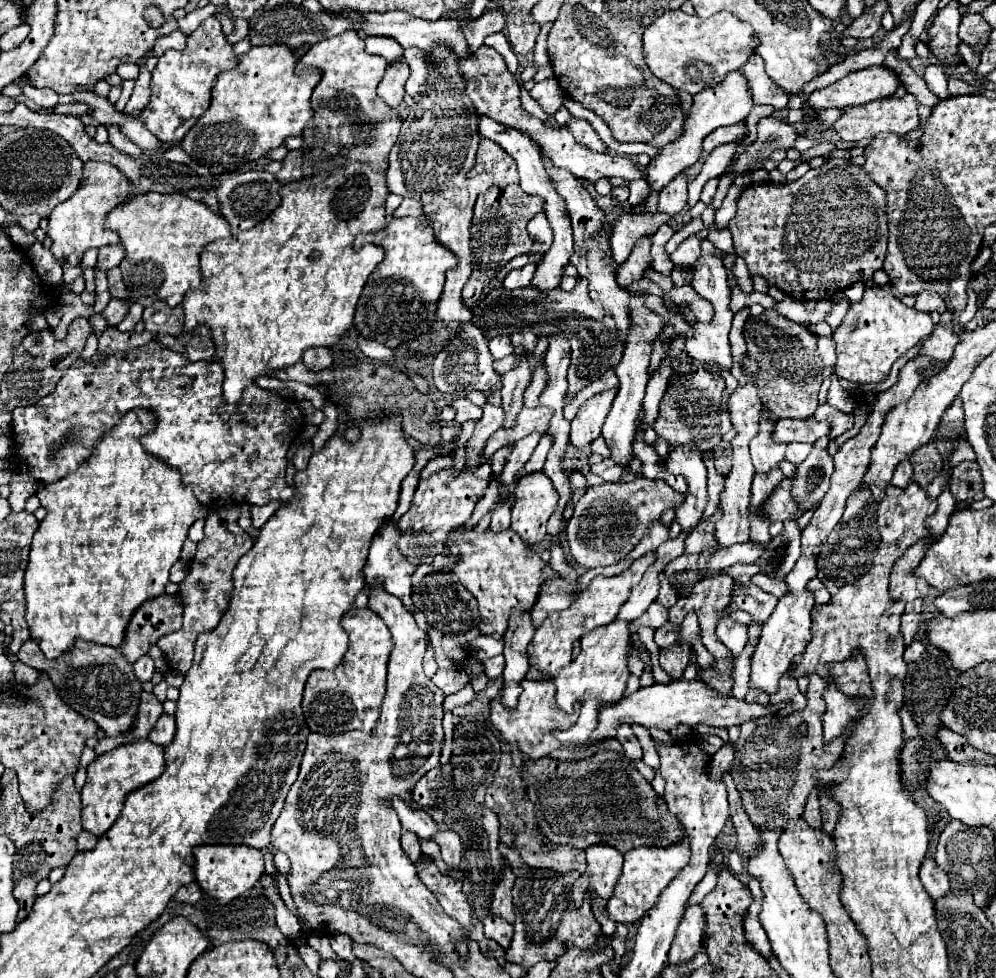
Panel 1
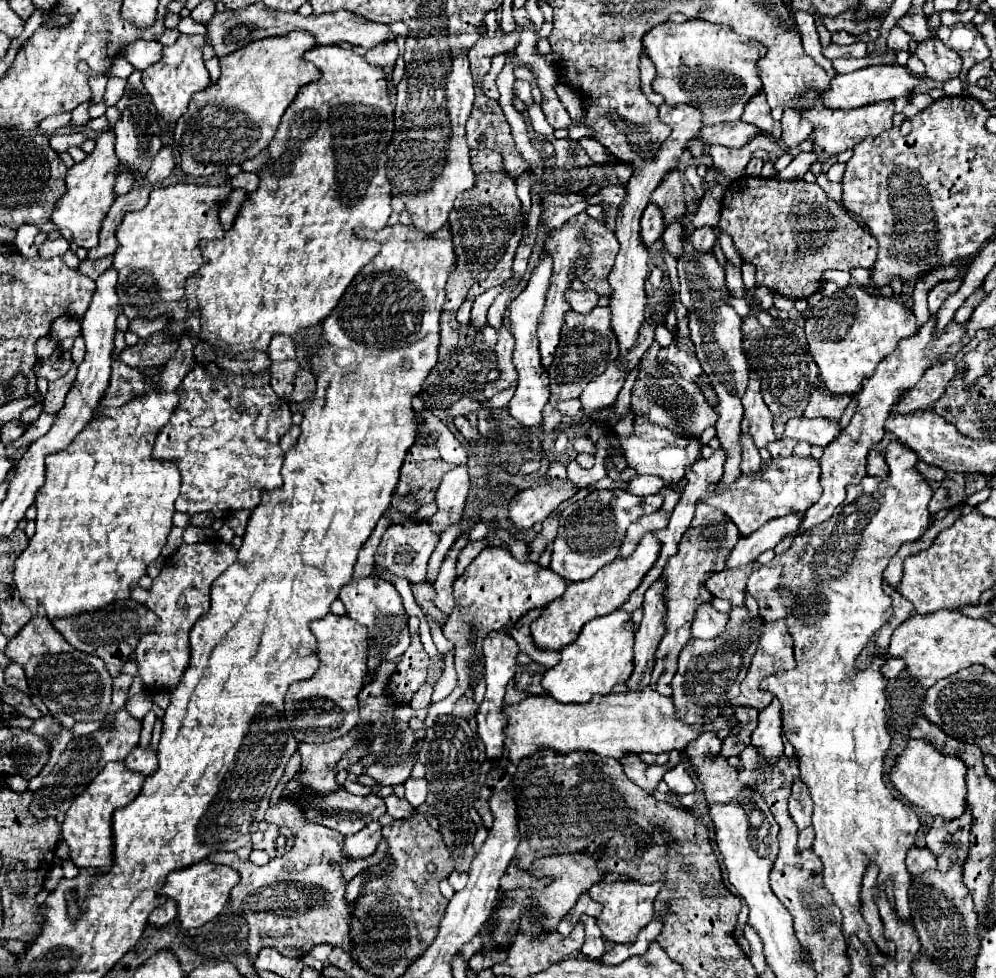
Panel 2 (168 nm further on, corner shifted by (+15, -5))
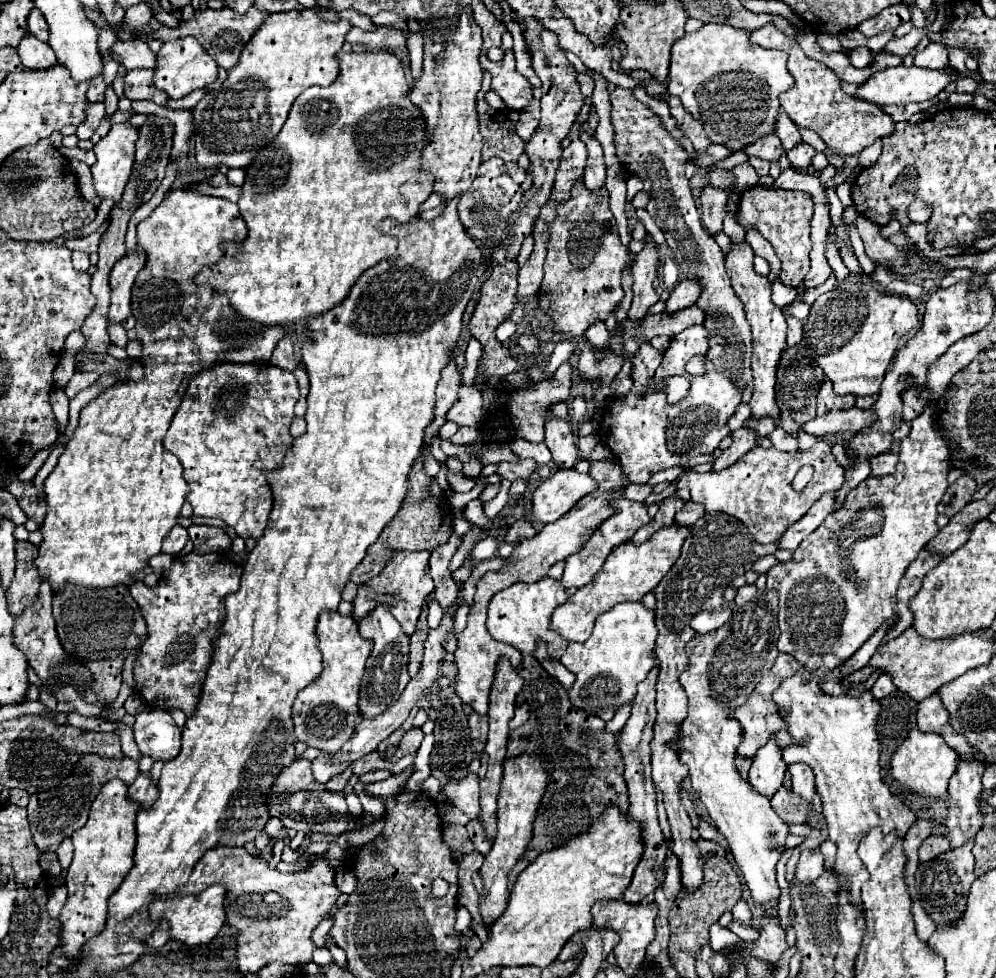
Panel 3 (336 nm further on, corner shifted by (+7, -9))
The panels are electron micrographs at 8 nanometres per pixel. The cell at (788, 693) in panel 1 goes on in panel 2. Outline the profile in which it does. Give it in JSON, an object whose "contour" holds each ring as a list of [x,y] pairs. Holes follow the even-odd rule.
{"contour":[[[772,701],[758,715],[758,727],[752,733],[752,745],[758,749],[764,765],[774,765],[784,753],[782,729],[780,729],[780,701]]]}

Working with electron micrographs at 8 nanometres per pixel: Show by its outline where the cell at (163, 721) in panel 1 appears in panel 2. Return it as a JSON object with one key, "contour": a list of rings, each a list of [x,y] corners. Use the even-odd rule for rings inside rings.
{"contour":[[[136,747],[136,749],[132,749],[132,753],[124,761],[124,765],[130,771],[136,771],[136,773],[140,773],[144,777],[150,777],[158,769],[158,759],[156,759],[156,755],[154,755],[154,751],[150,747],[148,749]]]}

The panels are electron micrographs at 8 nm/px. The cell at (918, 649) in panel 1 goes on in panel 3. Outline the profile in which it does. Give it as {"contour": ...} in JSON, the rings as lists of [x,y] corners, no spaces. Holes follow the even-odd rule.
{"contour":[[[882,673],[882,675],[876,679],[874,687],[872,687],[872,695],[874,695],[876,699],[884,699],[884,697],[890,695],[894,689],[896,689],[896,687],[894,687],[894,683],[892,683],[892,677],[888,677],[886,673]]]}

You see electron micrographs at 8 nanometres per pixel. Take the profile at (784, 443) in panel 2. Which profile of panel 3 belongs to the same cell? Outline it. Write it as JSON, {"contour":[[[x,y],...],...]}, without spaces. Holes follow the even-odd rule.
{"contour":[[[776,427],[768,439],[772,441],[772,445],[778,449],[778,451],[798,451],[798,439],[796,437],[790,437],[782,427]]]}

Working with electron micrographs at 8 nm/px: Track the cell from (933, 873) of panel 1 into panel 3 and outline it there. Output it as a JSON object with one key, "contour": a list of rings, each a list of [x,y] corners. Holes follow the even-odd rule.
{"contour":[[[932,835],[932,837],[928,837],[928,841],[920,843],[920,849],[918,849],[920,863],[928,863],[928,861],[936,859],[938,855],[946,853],[948,849],[950,849],[950,845],[942,835]]]}

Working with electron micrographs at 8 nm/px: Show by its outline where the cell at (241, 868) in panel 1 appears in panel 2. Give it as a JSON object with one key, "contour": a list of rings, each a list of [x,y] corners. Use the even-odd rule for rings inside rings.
{"contour":[[[200,861],[200,863],[190,865],[188,869],[170,873],[168,885],[164,885],[160,895],[166,895],[176,901],[176,907],[178,907],[176,917],[184,929],[196,929],[196,927],[202,927],[204,923],[212,921],[224,909],[224,905],[230,897],[230,889],[238,881],[240,881],[240,875],[234,869],[230,869],[226,865],[216,865],[210,861]]]}

